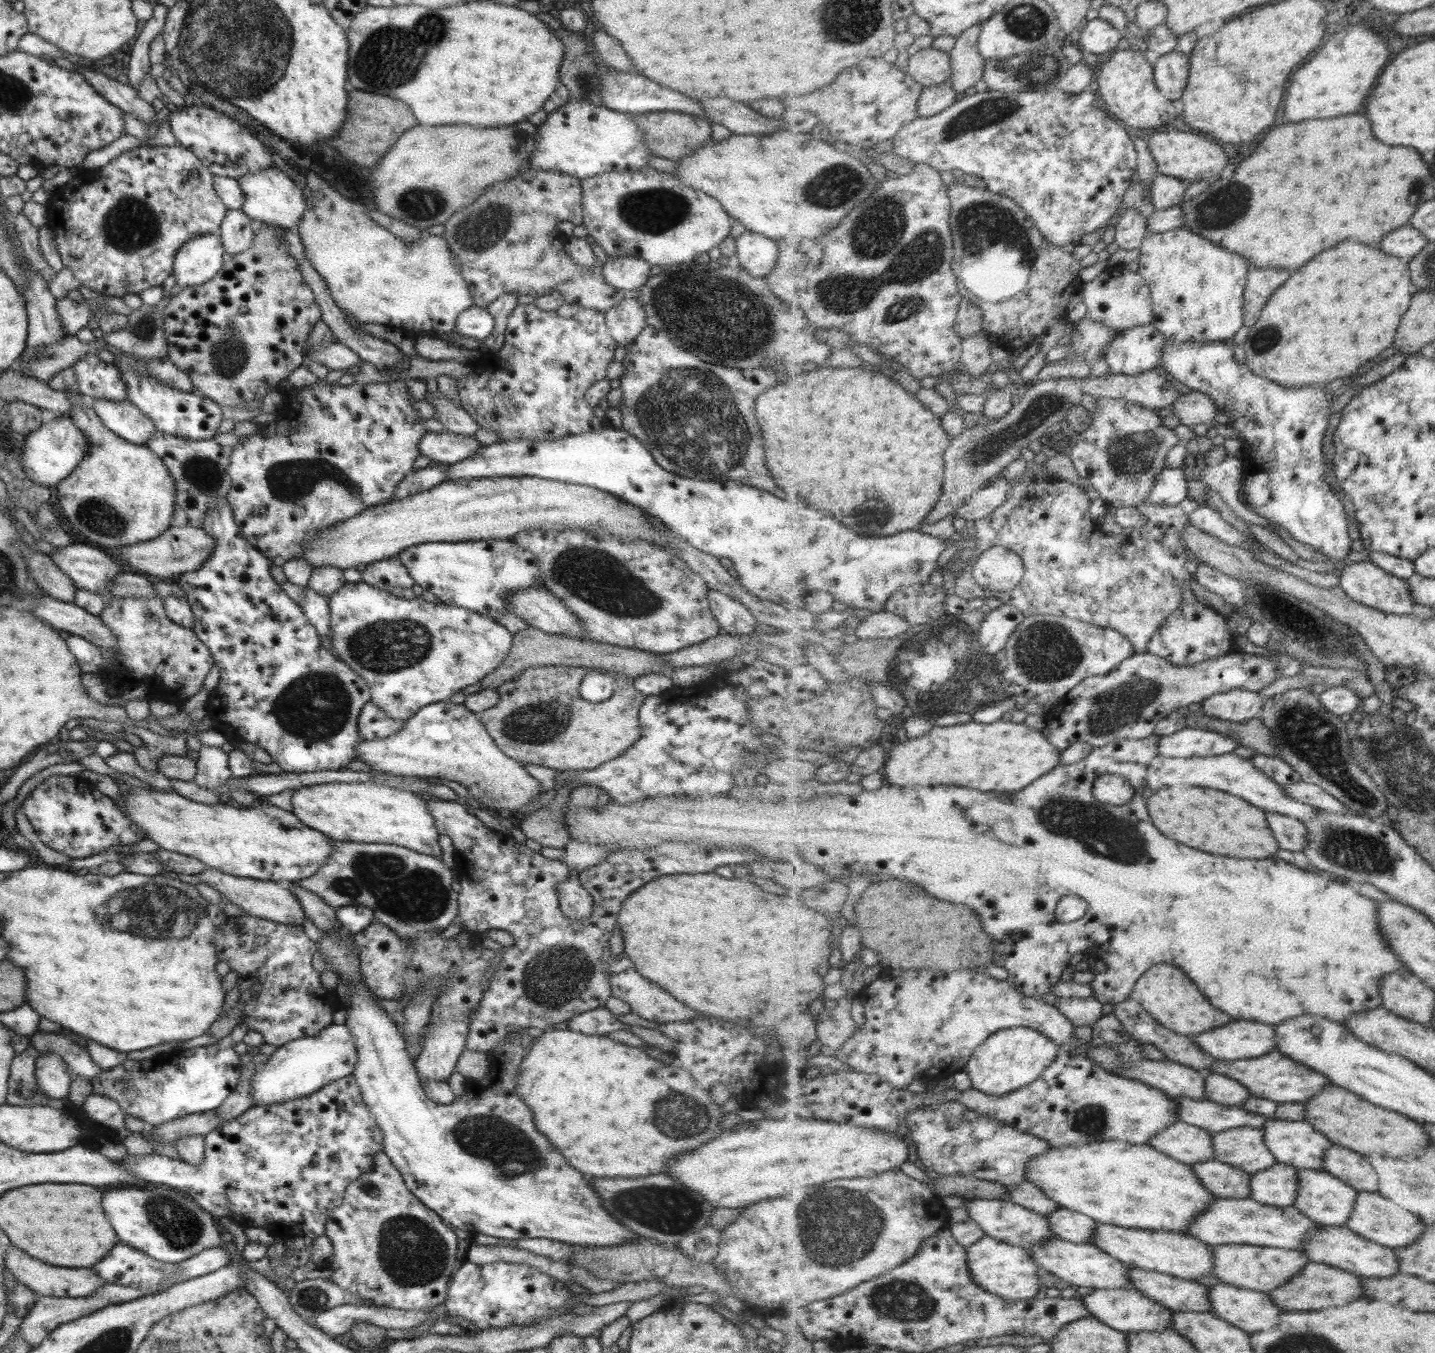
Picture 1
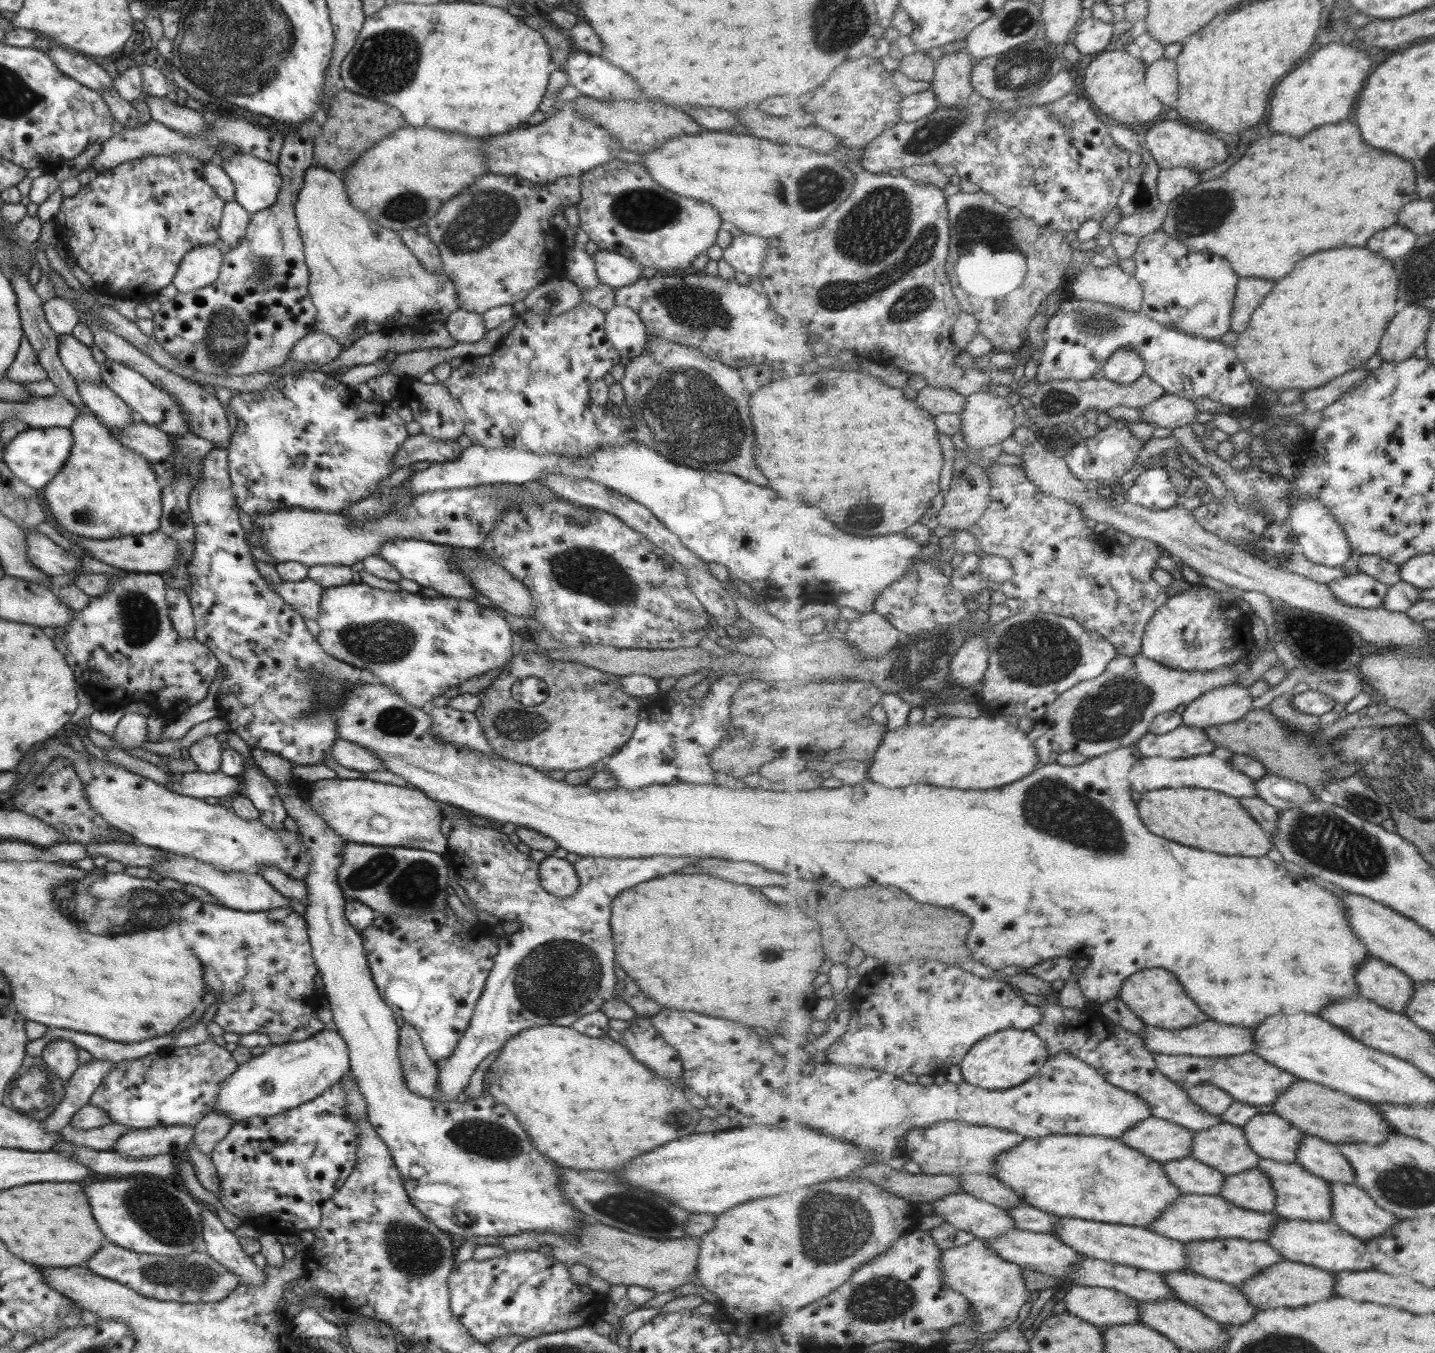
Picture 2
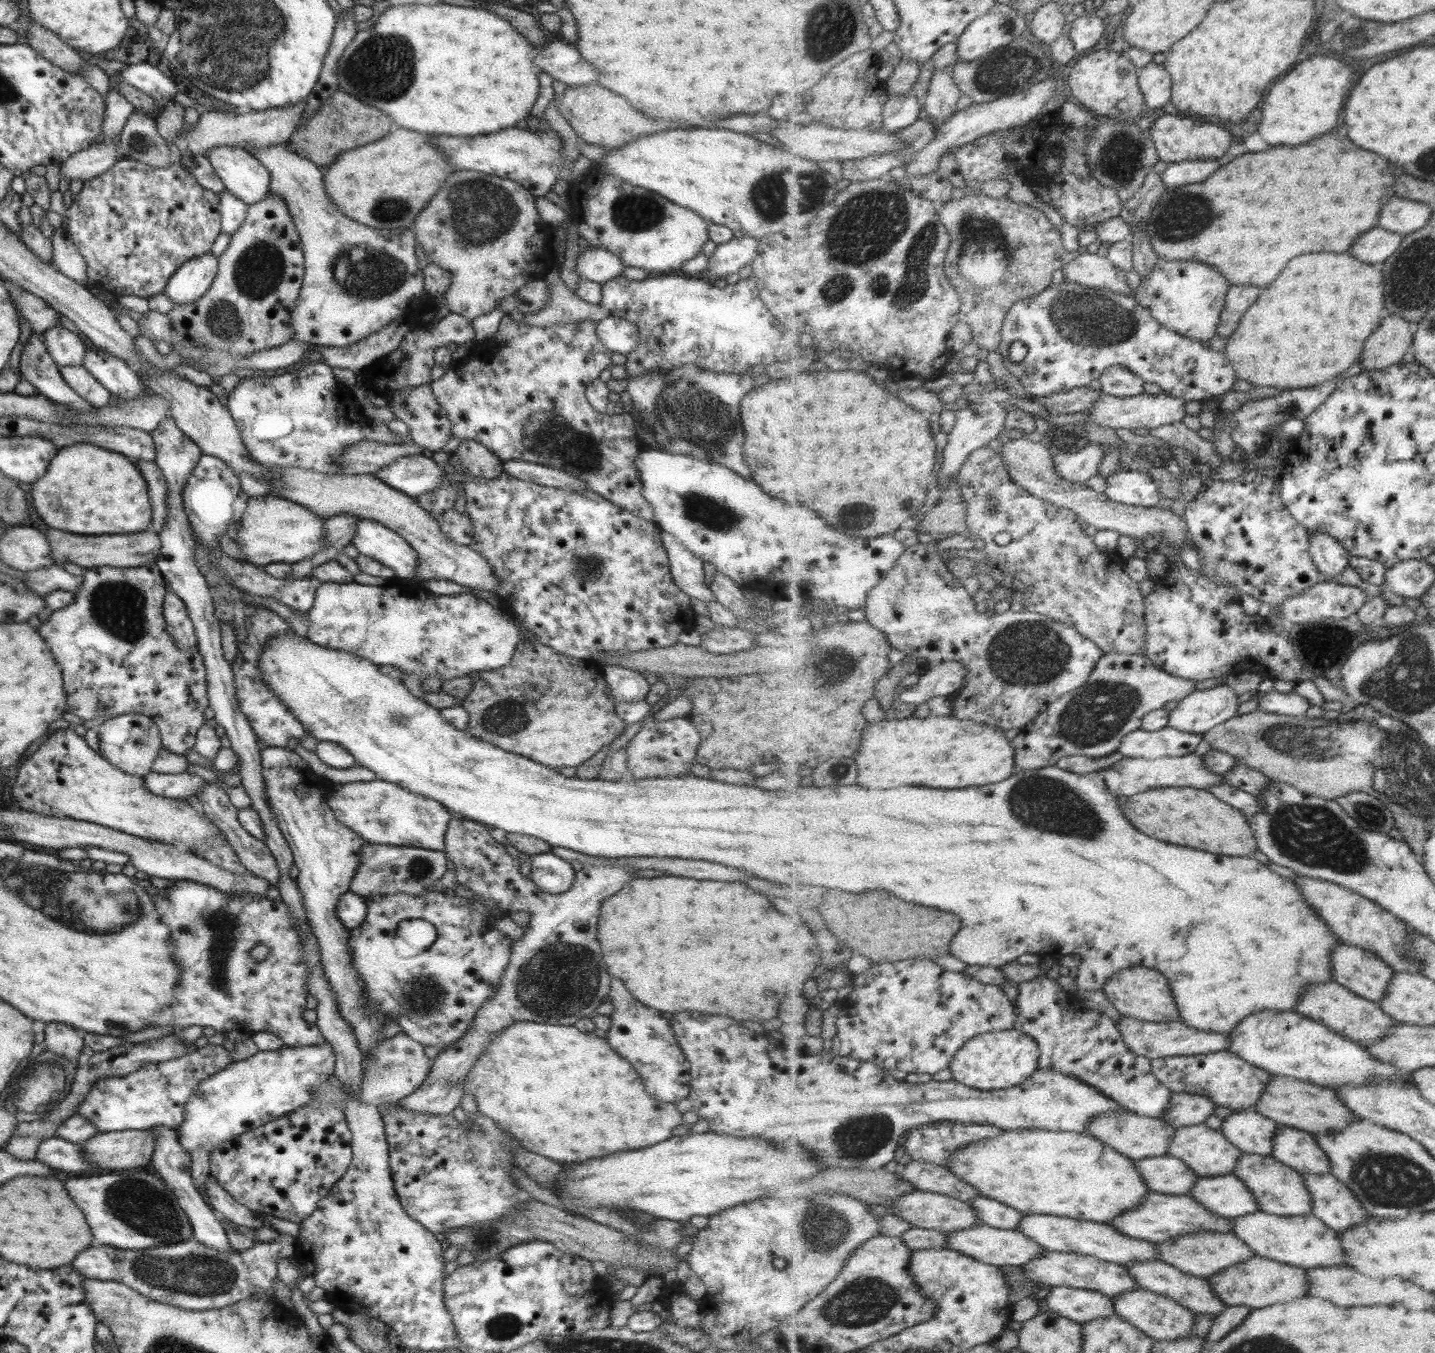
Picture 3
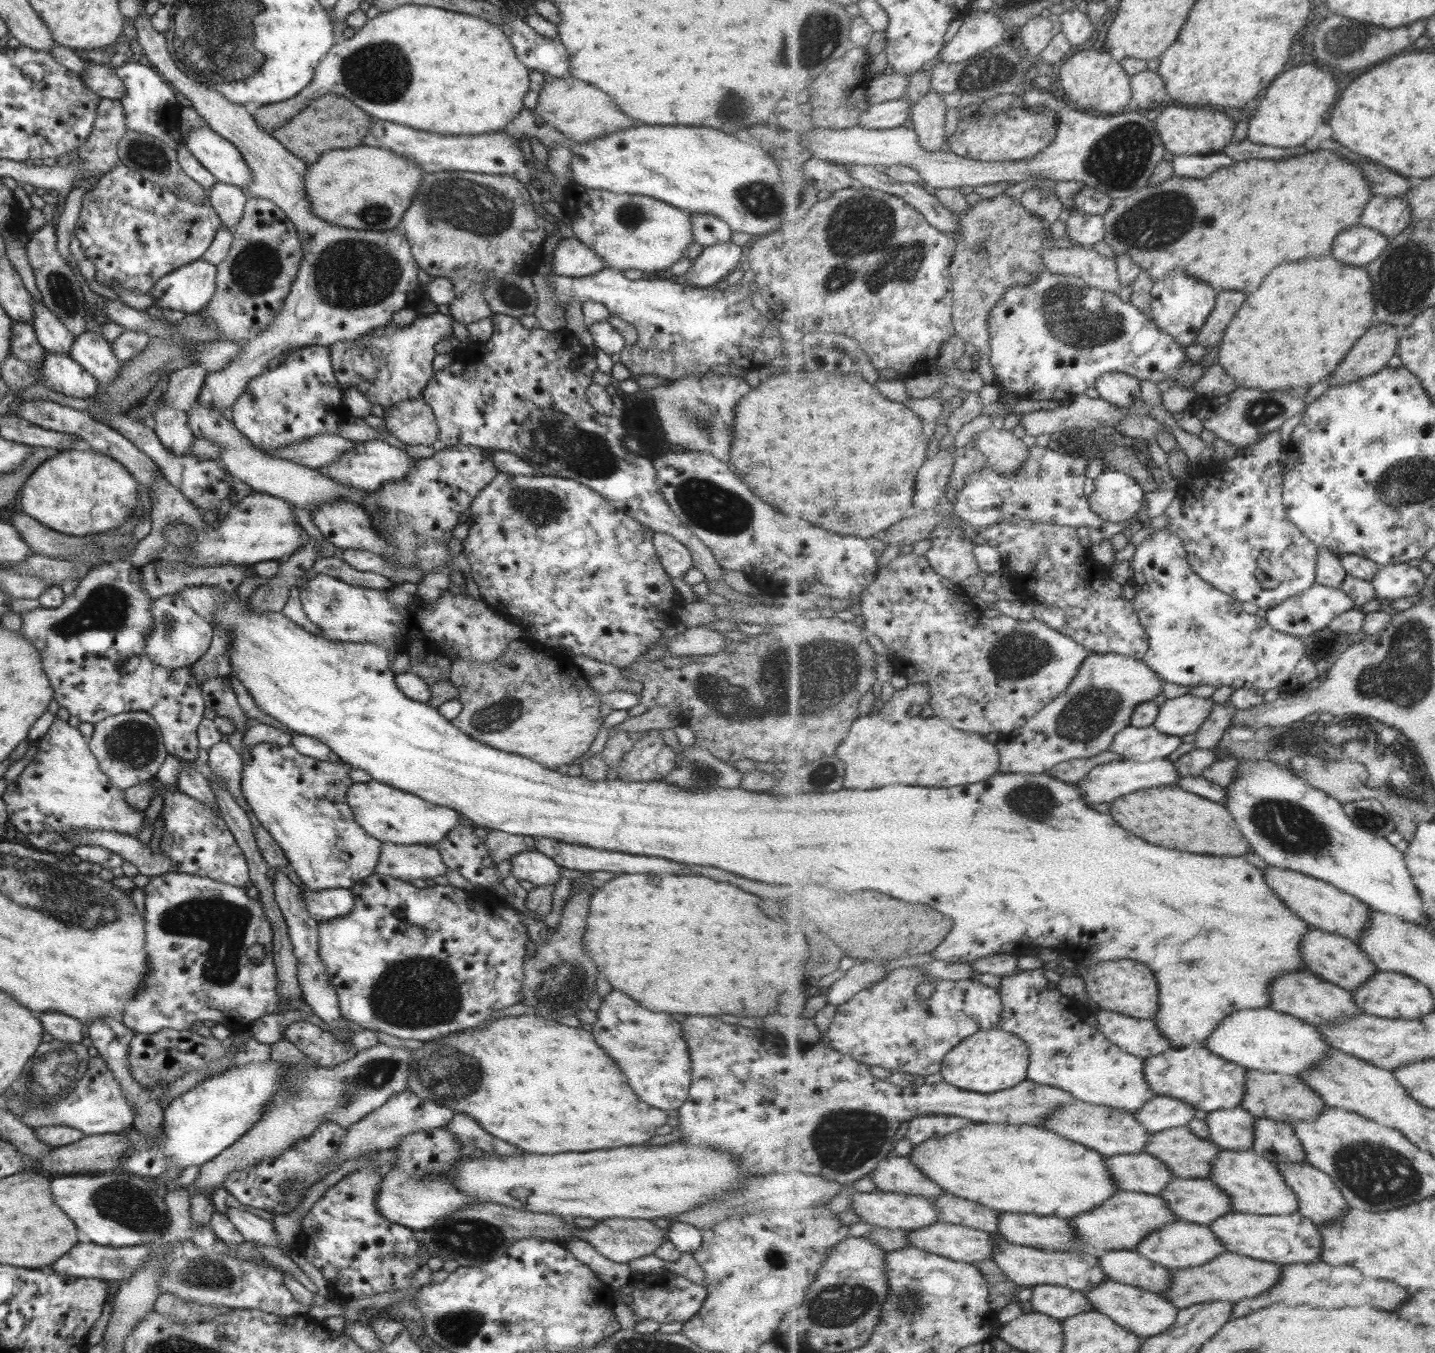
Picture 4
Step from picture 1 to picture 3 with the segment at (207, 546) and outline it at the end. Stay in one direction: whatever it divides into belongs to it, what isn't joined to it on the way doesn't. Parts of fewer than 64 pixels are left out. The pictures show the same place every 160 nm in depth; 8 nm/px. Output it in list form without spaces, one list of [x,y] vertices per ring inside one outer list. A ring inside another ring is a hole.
[[[48,527],[42,530],[49,545],[50,557],[56,565],[66,562],[77,564],[81,568],[110,566],[117,568],[133,568],[155,562],[160,553],[160,540],[157,533],[145,530],[127,534],[102,534],[87,536],[66,533]]]

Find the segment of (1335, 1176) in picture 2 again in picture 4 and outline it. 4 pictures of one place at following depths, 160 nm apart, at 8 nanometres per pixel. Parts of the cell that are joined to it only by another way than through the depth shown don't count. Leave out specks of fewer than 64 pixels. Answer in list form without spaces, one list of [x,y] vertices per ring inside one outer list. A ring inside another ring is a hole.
[[[1258,1118],[1255,1122],[1254,1152],[1271,1162],[1306,1162],[1307,1150],[1292,1124]]]

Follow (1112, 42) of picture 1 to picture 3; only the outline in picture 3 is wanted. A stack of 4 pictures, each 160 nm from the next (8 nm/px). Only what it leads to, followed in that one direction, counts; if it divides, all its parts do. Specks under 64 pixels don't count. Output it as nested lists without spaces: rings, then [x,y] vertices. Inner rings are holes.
[[[1089,13],[1077,17],[1072,23],[1068,35],[1072,38],[1075,48],[1079,52],[1093,48],[1101,38],[1103,33],[1109,31],[1105,29],[1106,16],[1102,13]]]

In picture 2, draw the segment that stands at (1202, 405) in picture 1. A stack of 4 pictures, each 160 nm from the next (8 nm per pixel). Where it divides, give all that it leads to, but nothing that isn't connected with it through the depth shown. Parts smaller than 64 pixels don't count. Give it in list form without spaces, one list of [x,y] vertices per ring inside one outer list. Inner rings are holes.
[[[1169,393],[1139,409],[1142,411],[1143,421],[1169,429],[1193,424],[1195,416],[1199,414],[1197,406],[1191,400]]]

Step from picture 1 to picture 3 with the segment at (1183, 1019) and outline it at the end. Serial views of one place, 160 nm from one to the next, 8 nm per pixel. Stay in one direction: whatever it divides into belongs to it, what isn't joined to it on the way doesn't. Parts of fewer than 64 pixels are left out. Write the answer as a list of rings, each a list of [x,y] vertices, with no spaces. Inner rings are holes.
[[[1138,966],[1120,970],[1119,973],[1109,978],[1103,991],[1125,1017],[1158,1023],[1162,1023],[1164,1020],[1179,1021],[1182,1017],[1169,978],[1153,968]]]

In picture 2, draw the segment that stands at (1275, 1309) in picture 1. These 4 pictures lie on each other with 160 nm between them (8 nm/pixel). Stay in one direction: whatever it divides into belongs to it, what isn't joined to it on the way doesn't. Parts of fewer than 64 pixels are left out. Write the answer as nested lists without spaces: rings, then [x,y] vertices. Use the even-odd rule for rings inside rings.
[[[1183,1270],[1163,1275],[1165,1282],[1174,1290],[1174,1295],[1178,1296],[1179,1300],[1195,1307],[1197,1310],[1203,1311],[1203,1314],[1209,1315],[1223,1325],[1239,1326],[1253,1321],[1260,1310],[1235,1284],[1221,1282],[1219,1279],[1207,1278],[1193,1272],[1187,1274]]]

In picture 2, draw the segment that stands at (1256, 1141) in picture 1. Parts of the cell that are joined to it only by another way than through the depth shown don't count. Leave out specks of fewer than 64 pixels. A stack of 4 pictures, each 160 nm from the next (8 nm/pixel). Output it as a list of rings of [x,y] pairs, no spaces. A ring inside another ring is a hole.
[[[1230,1123],[1195,1132],[1193,1157],[1227,1176],[1255,1168],[1262,1159],[1247,1141],[1243,1127]]]

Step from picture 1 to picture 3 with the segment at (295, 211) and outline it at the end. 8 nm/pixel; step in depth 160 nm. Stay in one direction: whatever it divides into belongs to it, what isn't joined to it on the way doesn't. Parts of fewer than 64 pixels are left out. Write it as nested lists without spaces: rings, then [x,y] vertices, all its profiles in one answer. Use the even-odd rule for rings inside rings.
[[[216,146],[207,150],[207,161],[227,192],[246,205],[269,194],[269,174],[241,147]]]

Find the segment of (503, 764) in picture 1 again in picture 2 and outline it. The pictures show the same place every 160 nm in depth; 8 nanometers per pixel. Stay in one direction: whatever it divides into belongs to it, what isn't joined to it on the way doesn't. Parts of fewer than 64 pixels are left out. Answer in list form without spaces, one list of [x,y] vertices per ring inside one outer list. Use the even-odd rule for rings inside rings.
[[[429,706],[426,713],[431,719],[430,734],[444,743],[465,747],[486,755],[497,755],[487,744],[481,727],[473,713],[453,710],[443,706]],[[335,738],[333,741],[330,756],[335,759],[338,765],[347,770],[361,773],[385,772],[387,770],[370,750],[365,750],[354,742],[347,742],[339,738]]]

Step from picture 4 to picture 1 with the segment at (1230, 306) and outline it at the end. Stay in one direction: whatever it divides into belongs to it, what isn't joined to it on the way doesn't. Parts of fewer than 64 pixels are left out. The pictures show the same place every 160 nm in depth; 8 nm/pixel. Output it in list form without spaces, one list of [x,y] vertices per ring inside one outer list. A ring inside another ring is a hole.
[[[1250,266],[1245,296],[1244,321],[1249,327],[1255,326],[1262,316],[1264,306],[1270,301],[1271,294],[1289,280],[1289,272],[1273,268]]]

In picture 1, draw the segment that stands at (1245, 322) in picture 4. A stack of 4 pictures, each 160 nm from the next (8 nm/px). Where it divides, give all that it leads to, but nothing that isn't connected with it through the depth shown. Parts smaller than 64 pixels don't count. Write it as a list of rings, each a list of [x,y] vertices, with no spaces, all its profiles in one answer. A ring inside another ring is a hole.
[[[1347,240],[1347,242],[1341,242],[1339,246],[1331,248],[1331,250],[1325,250],[1323,254],[1317,254],[1307,266],[1299,268],[1291,280],[1287,280],[1287,286],[1281,286],[1270,301],[1264,306],[1262,310],[1263,318],[1259,317],[1257,324],[1252,326],[1249,338],[1246,340],[1246,344],[1243,346],[1246,354],[1246,365],[1250,367],[1257,375],[1262,375],[1263,378],[1269,378],[1275,382],[1282,383],[1283,386],[1287,387],[1302,387],[1302,386],[1313,386],[1315,384],[1324,385],[1336,385],[1341,381],[1345,381],[1348,378],[1361,373],[1364,369],[1369,367],[1373,358],[1377,358],[1383,350],[1387,350],[1393,340],[1395,340],[1395,334],[1397,334],[1397,328],[1401,324],[1401,318],[1403,314],[1409,310],[1411,302],[1413,302],[1413,296],[1415,296],[1415,286],[1411,282],[1411,272],[1407,268],[1405,258],[1397,257],[1395,255],[1387,254],[1384,250],[1377,250],[1377,248],[1371,248],[1367,244],[1361,244],[1359,240]]]

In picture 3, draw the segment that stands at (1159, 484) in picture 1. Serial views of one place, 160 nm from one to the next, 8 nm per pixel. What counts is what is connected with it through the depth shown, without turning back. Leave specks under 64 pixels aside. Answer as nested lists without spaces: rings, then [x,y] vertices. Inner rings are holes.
[[[1118,470],[1106,479],[1107,496],[1115,502],[1157,507],[1163,501],[1160,486],[1144,472]]]

